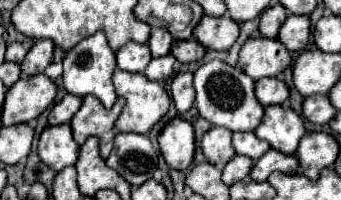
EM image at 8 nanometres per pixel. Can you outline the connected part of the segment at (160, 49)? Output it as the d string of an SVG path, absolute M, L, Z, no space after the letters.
M153 29L147 45L149 45L153 57L161 57L161 55L167 55L171 51L171 43L173 43L173 37L171 37L169 31Z

